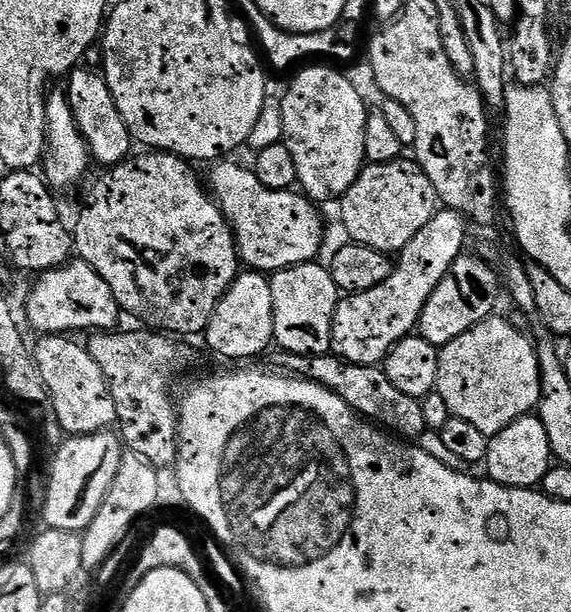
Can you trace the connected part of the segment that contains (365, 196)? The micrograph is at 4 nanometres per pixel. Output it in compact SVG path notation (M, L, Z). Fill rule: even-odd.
M399 160L383 166L367 165L356 184L342 195L340 205L342 226L351 243L394 256L434 218L436 195L424 172L413 161Z

